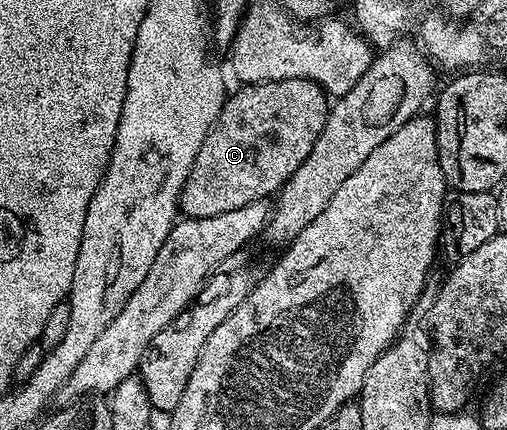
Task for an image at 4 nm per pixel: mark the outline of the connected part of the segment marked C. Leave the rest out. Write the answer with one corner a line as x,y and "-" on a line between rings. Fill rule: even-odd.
295,76
285,80
267,80
237,89
233,96
231,93
225,99
180,192
178,206
181,213
189,219
226,214
227,211
238,210
250,202
273,197
312,153
314,142
318,142
330,115
330,100
324,89
306,78

